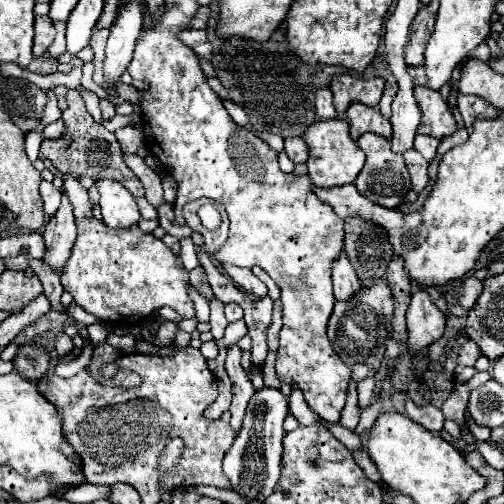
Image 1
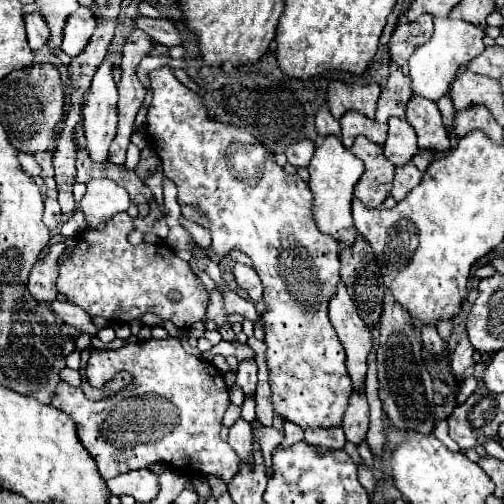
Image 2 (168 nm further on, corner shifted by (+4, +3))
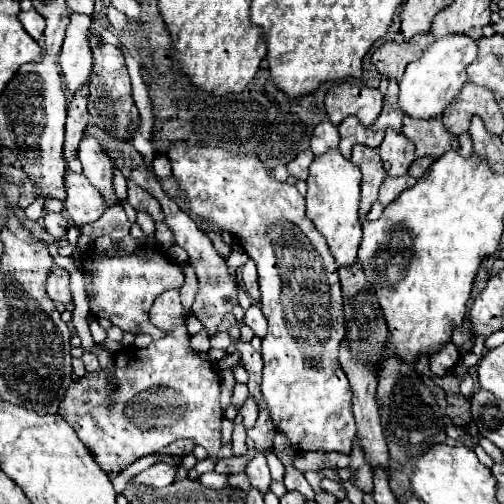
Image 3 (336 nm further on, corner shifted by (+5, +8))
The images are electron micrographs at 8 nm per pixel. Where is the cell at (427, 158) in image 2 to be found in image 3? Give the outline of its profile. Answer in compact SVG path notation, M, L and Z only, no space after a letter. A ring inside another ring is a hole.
M425 156L425 158L417 158L413 164L411 164L411 168L409 168L409 174L411 176L415 176L415 178L421 178L423 176L423 172L429 168L429 164L433 162L433 158L429 158L429 156Z

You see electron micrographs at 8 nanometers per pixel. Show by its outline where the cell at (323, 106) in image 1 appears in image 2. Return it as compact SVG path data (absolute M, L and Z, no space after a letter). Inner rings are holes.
M322 107L318 111L316 117L316 131L320 137L328 137L328 135L336 135L340 137L340 123L330 115L330 111L326 107Z

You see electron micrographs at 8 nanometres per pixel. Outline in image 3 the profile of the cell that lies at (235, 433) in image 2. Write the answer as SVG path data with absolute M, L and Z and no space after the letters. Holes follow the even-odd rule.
M255 450L255 458L249 460L249 464L247 464L247 468L245 468L245 474L249 476L251 484L253 484L255 488L259 488L263 494L269 490L271 474L269 474L269 466L267 466L265 454L261 454L261 452Z

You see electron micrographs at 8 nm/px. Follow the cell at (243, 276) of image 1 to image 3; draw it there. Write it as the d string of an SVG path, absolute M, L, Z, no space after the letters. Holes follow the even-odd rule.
M247 260L247 262L241 266L241 282L243 282L247 294L249 294L253 300L259 300L257 270L255 270L255 262L253 262L253 260Z

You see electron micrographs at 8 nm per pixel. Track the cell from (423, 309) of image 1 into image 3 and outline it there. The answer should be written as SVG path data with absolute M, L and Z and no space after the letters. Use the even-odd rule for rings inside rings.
M447 342L437 352L431 352L429 354L431 370L437 376L443 376L445 372L449 372L457 364L457 360L459 360L459 354L457 354L457 348L455 348L453 342Z

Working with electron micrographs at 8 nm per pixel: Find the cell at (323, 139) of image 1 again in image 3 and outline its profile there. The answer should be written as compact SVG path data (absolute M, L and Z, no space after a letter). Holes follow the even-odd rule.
M337 148L315 156L309 178L307 178L307 218L315 224L315 228L325 236L329 250L339 266L355 264L357 248L361 242L361 222L357 216L359 206L359 182L361 170L349 158L341 156Z

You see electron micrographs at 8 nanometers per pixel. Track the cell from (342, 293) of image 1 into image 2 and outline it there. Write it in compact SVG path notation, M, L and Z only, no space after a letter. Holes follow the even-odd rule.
M342 283L338 285L338 295L330 301L330 321L344 345L346 369L354 383L354 391L362 393L368 373L368 355L374 349L374 339L364 321L358 317L356 307Z

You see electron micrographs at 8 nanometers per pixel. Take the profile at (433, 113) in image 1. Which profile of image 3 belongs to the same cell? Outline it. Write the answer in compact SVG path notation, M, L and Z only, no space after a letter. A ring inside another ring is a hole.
M403 116L403 134L415 142L415 154L419 158L439 158L451 150L453 142L453 136L441 124L439 116L433 116L433 120L413 120L413 116Z

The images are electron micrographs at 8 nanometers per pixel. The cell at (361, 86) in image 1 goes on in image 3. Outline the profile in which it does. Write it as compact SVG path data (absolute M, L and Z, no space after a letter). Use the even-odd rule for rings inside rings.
M341 82L331 86L325 94L325 110L335 126L343 122L347 116L357 116L361 124L371 126L379 116L381 106L383 94L377 88L359 88L349 82Z

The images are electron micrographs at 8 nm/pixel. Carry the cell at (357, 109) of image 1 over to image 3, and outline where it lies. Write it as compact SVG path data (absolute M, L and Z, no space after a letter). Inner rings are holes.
M349 116L345 118L341 124L339 124L339 134L341 134L341 142L339 142L339 150L345 158L351 156L351 148L355 144L365 144L365 146L371 146L371 148L377 148L383 140L383 130L373 130L369 126L363 126L355 116Z

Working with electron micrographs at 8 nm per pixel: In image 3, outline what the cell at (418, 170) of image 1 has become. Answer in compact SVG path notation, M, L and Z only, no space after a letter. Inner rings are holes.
M411 174L395 176L395 178L387 176L387 180L381 184L381 190L379 190L379 200L381 200L381 204L383 204L383 206L391 204L405 188L415 186L415 182L417 182L417 178L413 178Z

